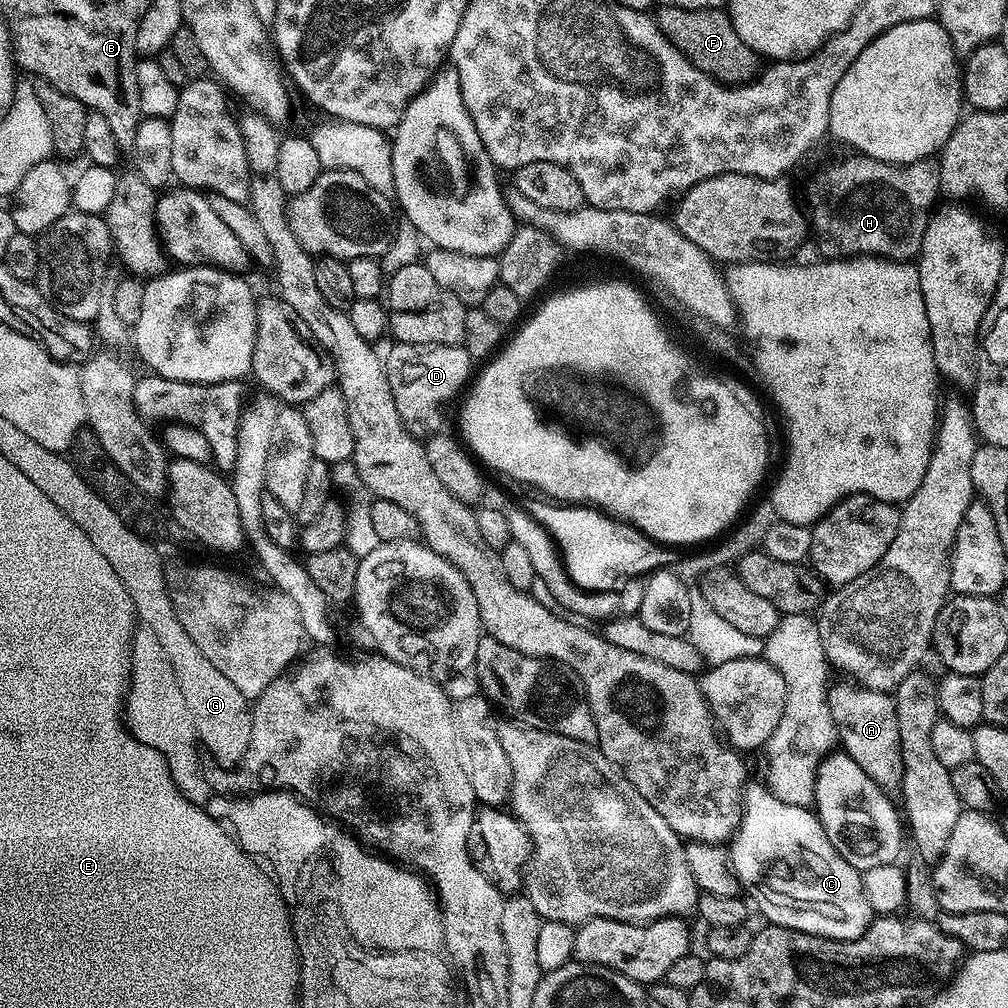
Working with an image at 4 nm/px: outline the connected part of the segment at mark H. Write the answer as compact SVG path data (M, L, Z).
M848 155L852 156L818 169L808 184L806 212L821 257L839 260L875 256L882 260L915 261L928 218L938 204L936 196L941 195L939 159L887 164L869 156Z

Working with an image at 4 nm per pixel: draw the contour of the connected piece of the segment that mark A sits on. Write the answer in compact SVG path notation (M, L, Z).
M848 678L829 683L828 705L830 718L834 718L839 747L854 758L883 792L899 793L902 782L902 754L898 738L898 710L889 693L875 692Z

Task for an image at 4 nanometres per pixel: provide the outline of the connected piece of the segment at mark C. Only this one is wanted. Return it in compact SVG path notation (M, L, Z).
M745 783L740 824L736 827L727 853L732 875L736 877L741 889L746 893L747 899L754 905L755 911L757 908L765 916L765 921L768 924L780 924L784 928L793 928L799 932L809 932L815 936L825 936L831 940L853 940L864 933L874 919L870 902L866 902L866 894L862 890L862 874L854 866L850 866L850 862L846 862L846 858L842 858L842 854L838 854L838 850L834 850L834 846L826 838L826 830L822 826L822 822L816 817L815 811L812 808L790 806L790 802L778 802L778 798L774 798L772 791L763 783Z

